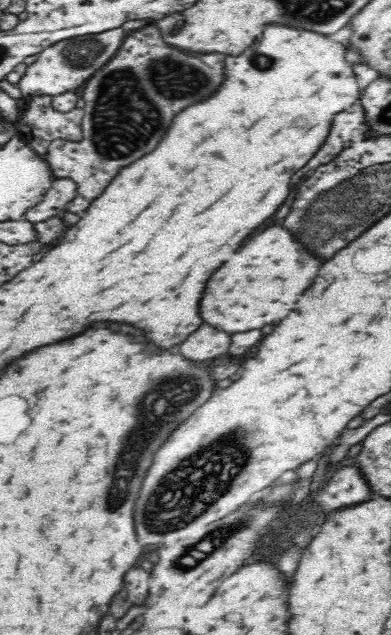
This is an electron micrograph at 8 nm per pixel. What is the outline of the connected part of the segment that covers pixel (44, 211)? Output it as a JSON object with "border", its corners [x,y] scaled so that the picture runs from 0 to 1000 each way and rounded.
{"border":[[[141,279],[107,318],[92,320],[82,331],[72,331],[61,337],[61,346],[90,351],[133,343],[133,340],[159,340],[169,334],[171,321],[194,309],[194,296],[194,287],[184,285],[184,280]]]}

